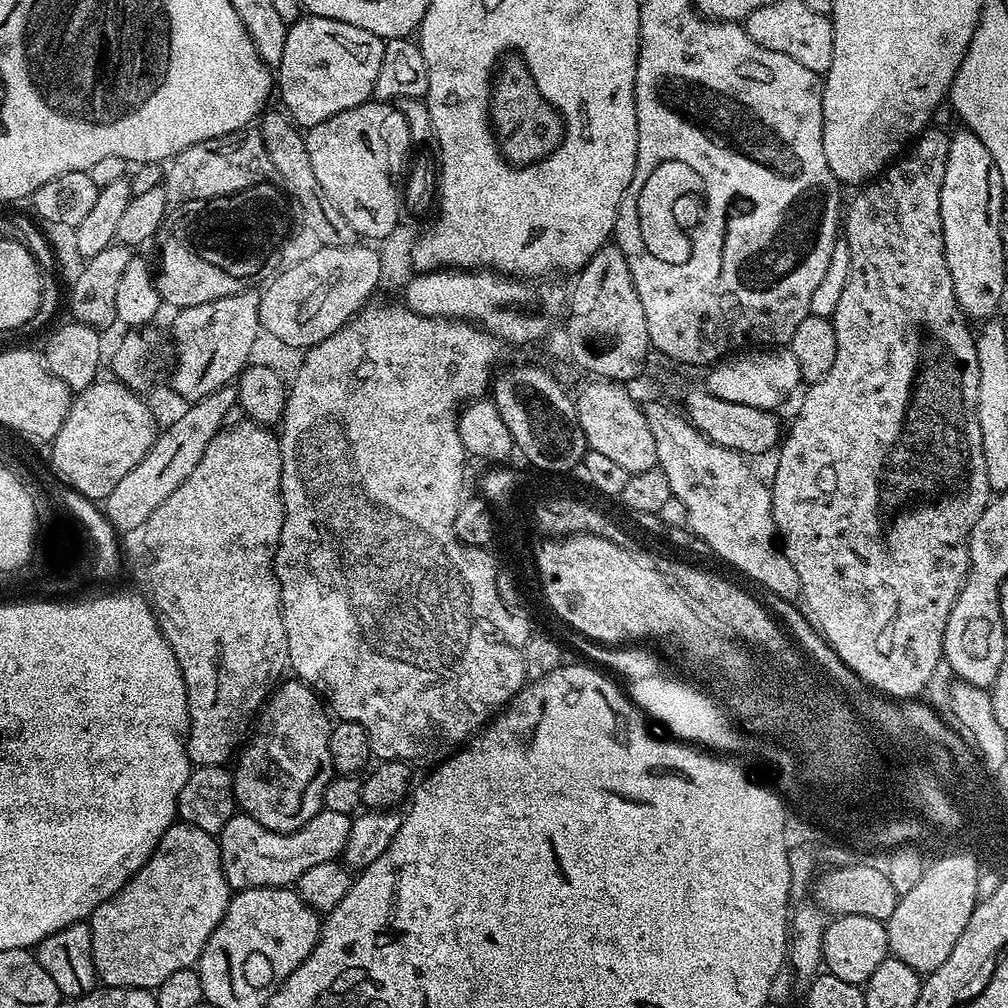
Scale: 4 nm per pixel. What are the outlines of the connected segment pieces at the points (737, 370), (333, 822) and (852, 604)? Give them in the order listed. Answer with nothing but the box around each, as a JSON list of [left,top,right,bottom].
[[706,346,802,409],[218,808,350,890],[770,127,990,701]]

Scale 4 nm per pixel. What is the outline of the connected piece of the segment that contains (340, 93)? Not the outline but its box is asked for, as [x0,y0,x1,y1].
[278,14,385,130]

